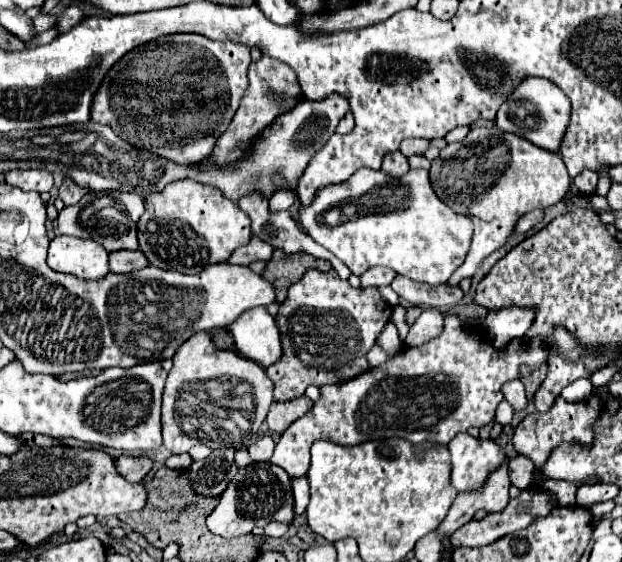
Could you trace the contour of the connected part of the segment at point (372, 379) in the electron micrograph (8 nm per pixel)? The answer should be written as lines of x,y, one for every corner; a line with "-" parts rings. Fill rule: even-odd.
455,315
445,317
443,333
421,347
409,347
401,355
389,359
387,363
365,371
351,381
337,385
323,385
321,397
315,401
313,409
305,413
301,419
291,423
287,431
279,437
275,453
271,457
273,465
283,467
291,479
303,477
309,469
309,449
317,439
329,439
339,445
359,445
371,439
389,439
399,437
411,443
439,443
447,445
457,433
467,431
469,427
483,427
493,423
495,407
503,401
501,387
503,383
519,377
519,365
527,363
533,369
539,369
547,361
547,351
533,343
527,351
523,351
523,343
517,339
509,343
505,351
495,351
487,341
483,341
481,333
463,329
463,321

